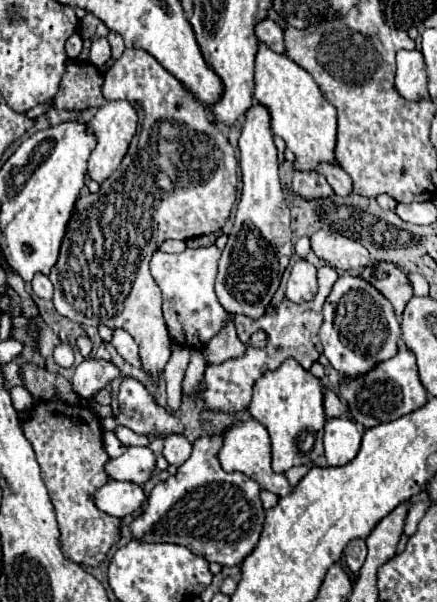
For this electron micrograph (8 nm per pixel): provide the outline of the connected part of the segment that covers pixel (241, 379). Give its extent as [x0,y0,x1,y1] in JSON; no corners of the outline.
[204,265,338,413]

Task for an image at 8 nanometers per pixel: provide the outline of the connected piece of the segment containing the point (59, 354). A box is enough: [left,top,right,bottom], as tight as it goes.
[54,341,74,367]

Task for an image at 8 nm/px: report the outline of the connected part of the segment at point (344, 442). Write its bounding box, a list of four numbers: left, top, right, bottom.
[324,417,362,467]

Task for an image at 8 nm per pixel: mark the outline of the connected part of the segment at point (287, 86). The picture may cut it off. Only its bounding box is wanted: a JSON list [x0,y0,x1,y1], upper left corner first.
[254,43,336,171]

